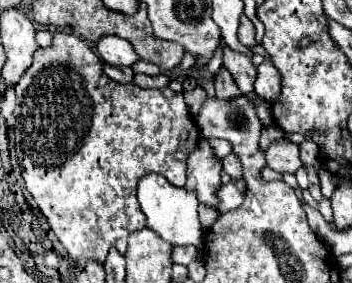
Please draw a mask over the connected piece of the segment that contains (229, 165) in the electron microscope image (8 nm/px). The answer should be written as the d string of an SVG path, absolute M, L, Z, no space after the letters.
M235 154L225 156L221 162L223 162L223 170L225 170L233 180L239 180L239 178L241 178L241 162L239 162L239 158L237 158Z

